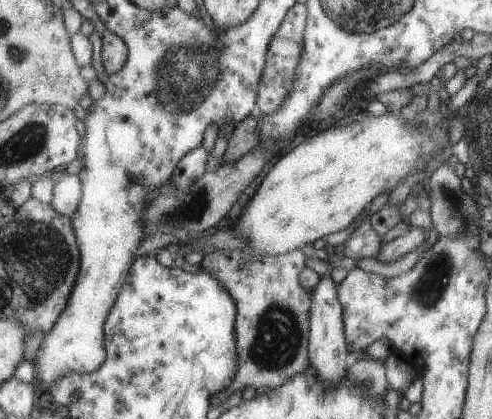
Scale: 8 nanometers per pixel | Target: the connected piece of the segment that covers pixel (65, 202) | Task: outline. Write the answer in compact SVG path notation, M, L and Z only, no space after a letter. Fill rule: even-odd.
M64 171L57 173L52 206L60 213L72 217L78 210L83 195L82 179L79 175Z

